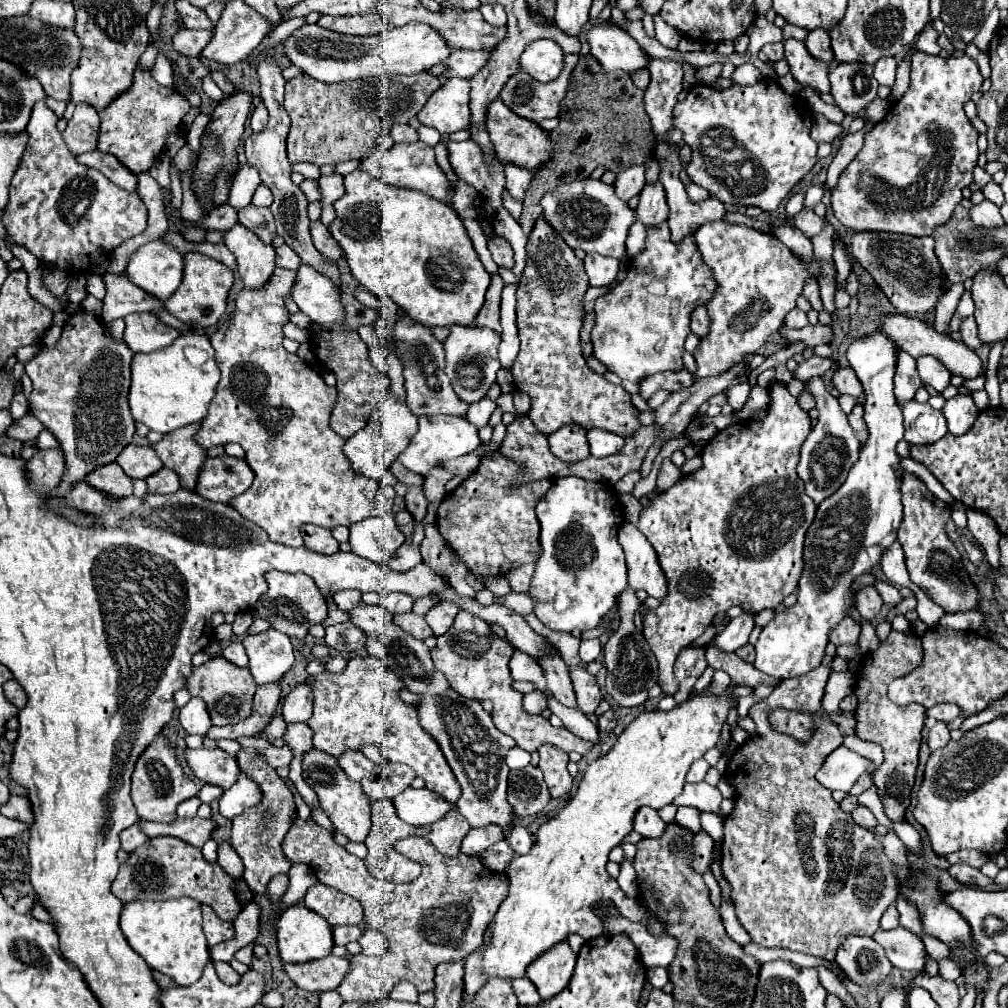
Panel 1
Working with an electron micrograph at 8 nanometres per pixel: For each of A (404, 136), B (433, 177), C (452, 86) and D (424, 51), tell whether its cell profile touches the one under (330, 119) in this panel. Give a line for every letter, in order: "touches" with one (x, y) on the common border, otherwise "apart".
A: touches (397, 123)
B: touches (369, 155)
C: touches (428, 100)
D: touches (363, 78)

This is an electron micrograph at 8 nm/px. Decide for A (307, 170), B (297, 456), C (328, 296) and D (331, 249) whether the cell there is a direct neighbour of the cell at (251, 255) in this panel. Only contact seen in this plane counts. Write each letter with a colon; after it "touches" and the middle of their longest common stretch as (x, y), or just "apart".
A: apart
B: touches (265, 285)
C: apart
D: apart

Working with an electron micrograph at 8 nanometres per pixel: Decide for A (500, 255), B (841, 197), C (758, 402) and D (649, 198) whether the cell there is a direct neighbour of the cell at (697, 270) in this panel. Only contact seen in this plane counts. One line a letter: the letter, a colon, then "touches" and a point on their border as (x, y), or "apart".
A: apart
B: apart
C: apart
D: touches (656, 225)

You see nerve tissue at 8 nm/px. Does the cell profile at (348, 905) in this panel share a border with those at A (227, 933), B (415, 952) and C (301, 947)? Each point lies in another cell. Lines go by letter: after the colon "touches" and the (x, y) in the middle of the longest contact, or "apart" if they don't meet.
A: apart
B: touches (346, 894)
C: touches (316, 913)

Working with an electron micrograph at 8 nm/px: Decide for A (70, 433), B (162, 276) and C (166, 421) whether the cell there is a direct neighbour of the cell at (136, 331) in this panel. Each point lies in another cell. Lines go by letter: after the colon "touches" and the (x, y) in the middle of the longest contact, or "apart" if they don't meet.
A: touches (128, 346)
B: apart
C: touches (158, 348)

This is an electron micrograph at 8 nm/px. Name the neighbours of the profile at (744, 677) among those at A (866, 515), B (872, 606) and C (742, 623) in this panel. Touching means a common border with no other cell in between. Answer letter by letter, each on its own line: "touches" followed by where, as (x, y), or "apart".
A: touches (766, 672)
B: apart
C: touches (721, 649)

